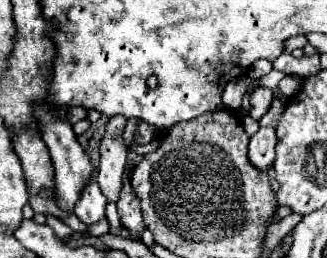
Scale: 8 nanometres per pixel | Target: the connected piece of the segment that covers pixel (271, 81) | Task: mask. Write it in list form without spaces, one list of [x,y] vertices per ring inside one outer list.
[[[273,69],[273,71],[271,71],[271,73],[267,73],[265,77],[257,79],[255,87],[267,87],[267,89],[271,89],[271,91],[277,91],[277,83],[281,81],[281,77],[283,77],[283,75],[285,75],[285,73],[281,73],[281,71]]]

